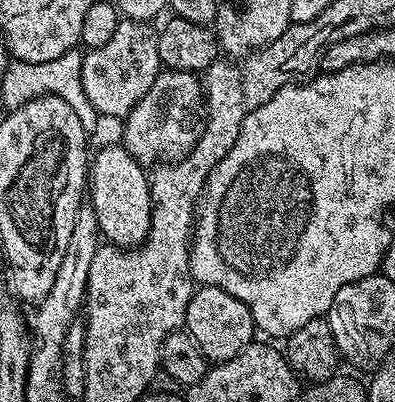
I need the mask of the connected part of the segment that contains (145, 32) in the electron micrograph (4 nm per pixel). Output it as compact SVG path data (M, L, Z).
M120 18L112 39L105 45L90 48L83 56L82 84L85 85L85 97L89 97L93 109L99 112L100 116L112 115L113 118L122 120L145 97L145 93L149 93L160 70L159 37L156 28L147 21Z

